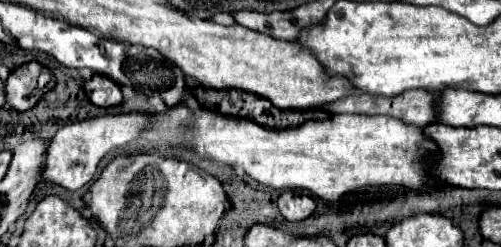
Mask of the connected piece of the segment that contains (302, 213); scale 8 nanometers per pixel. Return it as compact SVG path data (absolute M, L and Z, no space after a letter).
M284 191L278 197L278 209L280 209L280 215L288 221L302 221L316 211L316 201L310 195Z

